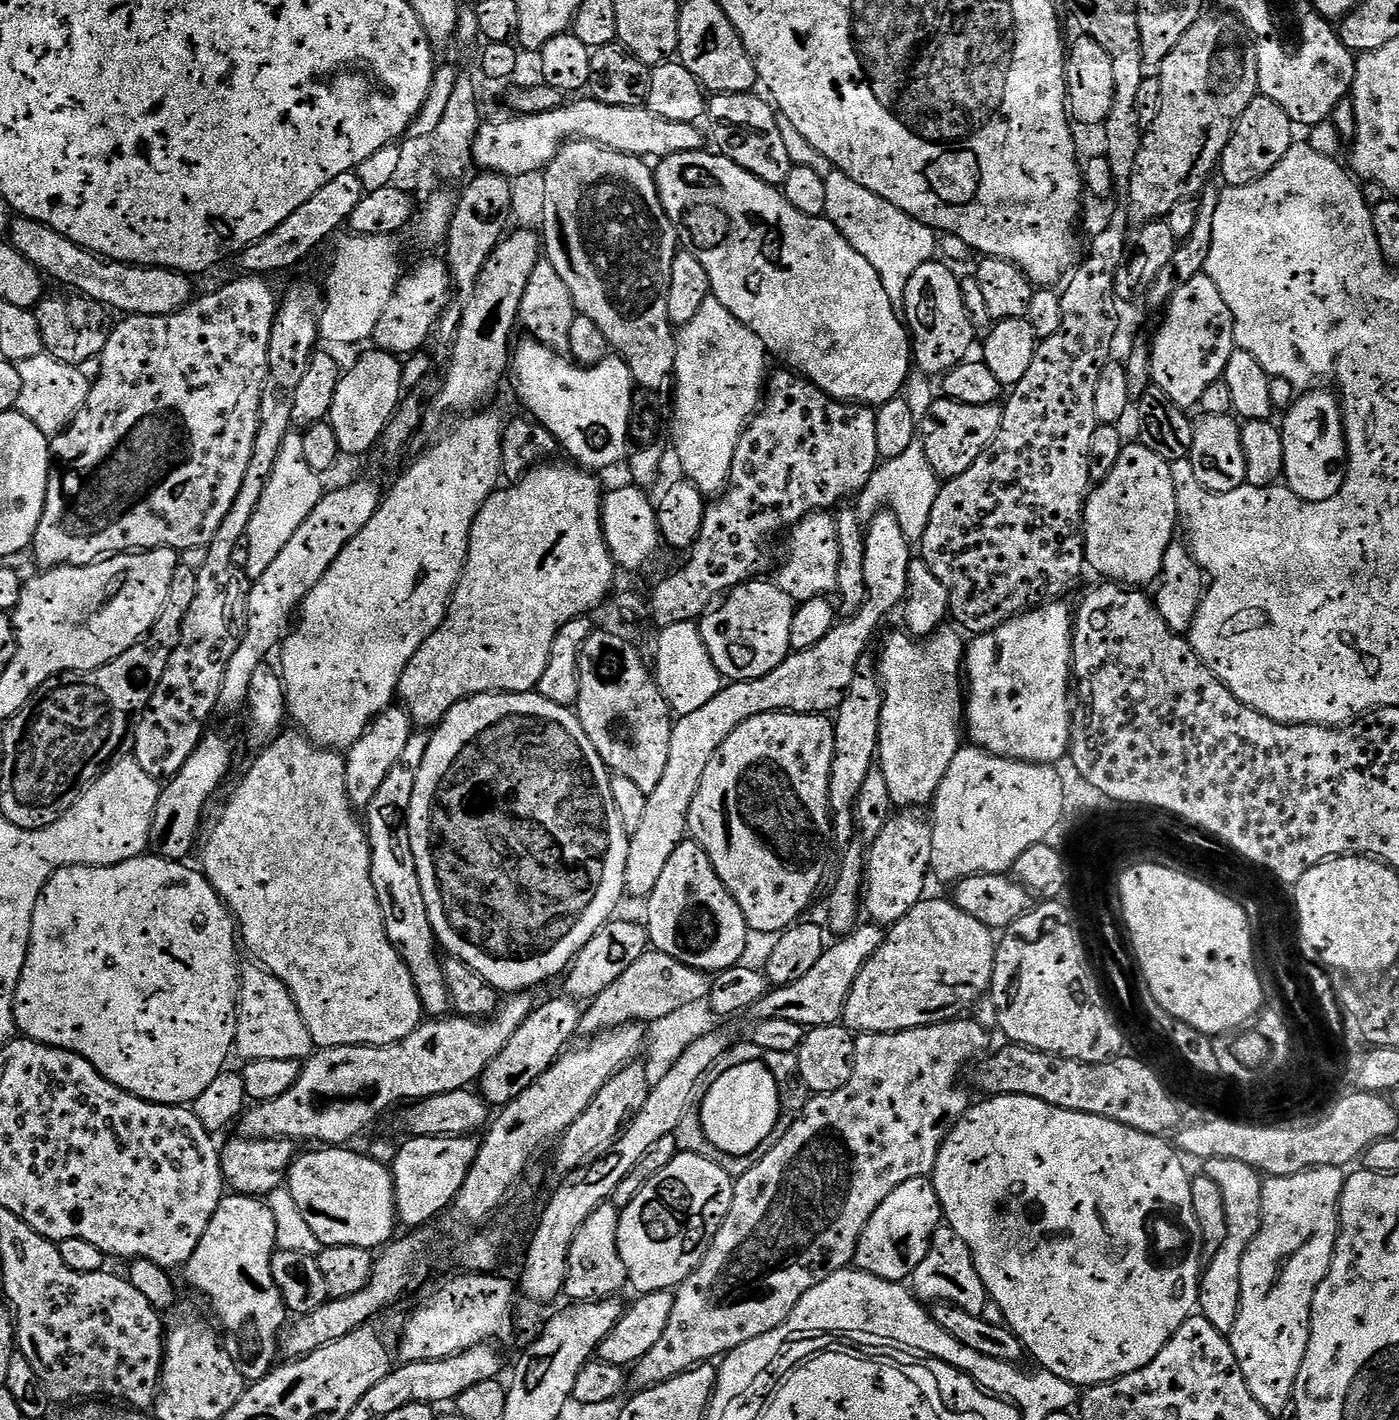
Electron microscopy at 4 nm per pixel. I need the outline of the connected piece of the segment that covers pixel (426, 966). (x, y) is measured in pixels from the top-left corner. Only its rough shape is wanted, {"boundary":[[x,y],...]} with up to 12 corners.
{"boundary":[[413,731],[366,809],[386,934],[421,1009],[452,1003],[408,833],[431,733]]}

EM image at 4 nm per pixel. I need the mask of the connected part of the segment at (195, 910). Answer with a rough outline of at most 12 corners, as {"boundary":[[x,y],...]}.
{"boundary":[[66,866],[34,906],[27,1039],[191,1105],[240,1021],[199,867]]}

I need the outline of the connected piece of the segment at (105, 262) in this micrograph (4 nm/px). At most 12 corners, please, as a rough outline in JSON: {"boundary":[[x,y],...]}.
{"boundary":[[25,216],[10,243],[49,281],[124,316],[194,296],[170,268],[109,260]]}

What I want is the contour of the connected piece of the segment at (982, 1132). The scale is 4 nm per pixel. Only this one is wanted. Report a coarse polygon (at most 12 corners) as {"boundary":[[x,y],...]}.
{"boundary":[[973,1103],[930,1179],[1043,1371],[1134,1374],[1200,1303],[1164,1136]]}

